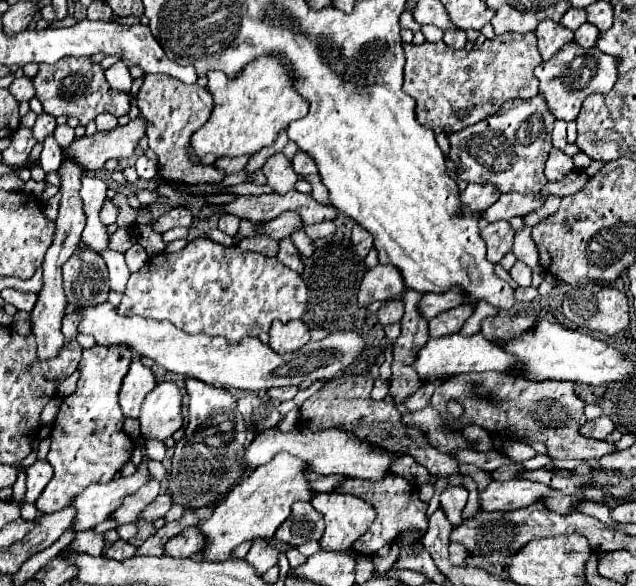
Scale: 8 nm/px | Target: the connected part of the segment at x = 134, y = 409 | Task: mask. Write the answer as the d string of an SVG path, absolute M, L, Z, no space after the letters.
M134 358L130 364L128 374L122 380L122 388L120 388L120 408L124 412L126 418L138 418L140 414L140 404L144 400L144 396L156 386L156 378L152 374L150 368L146 368L140 358Z

